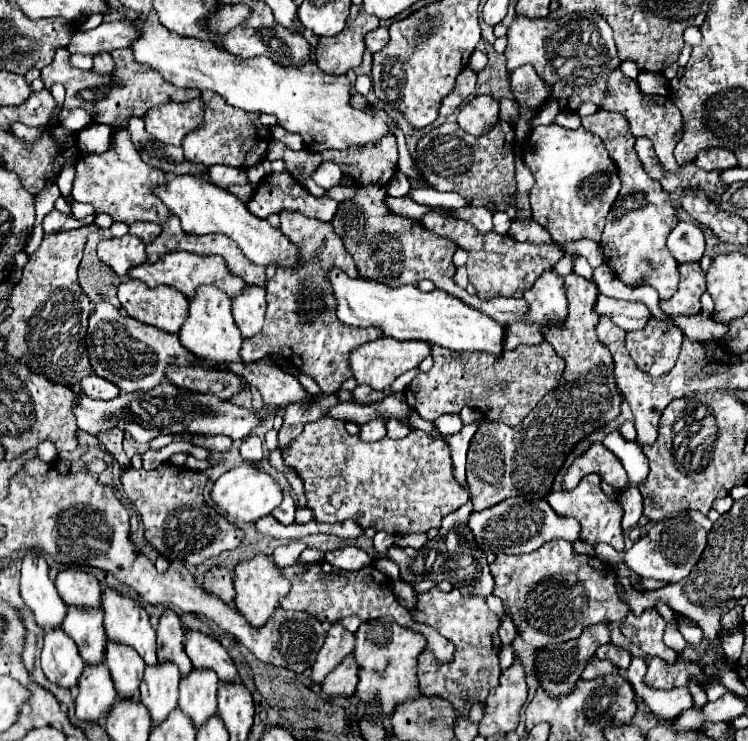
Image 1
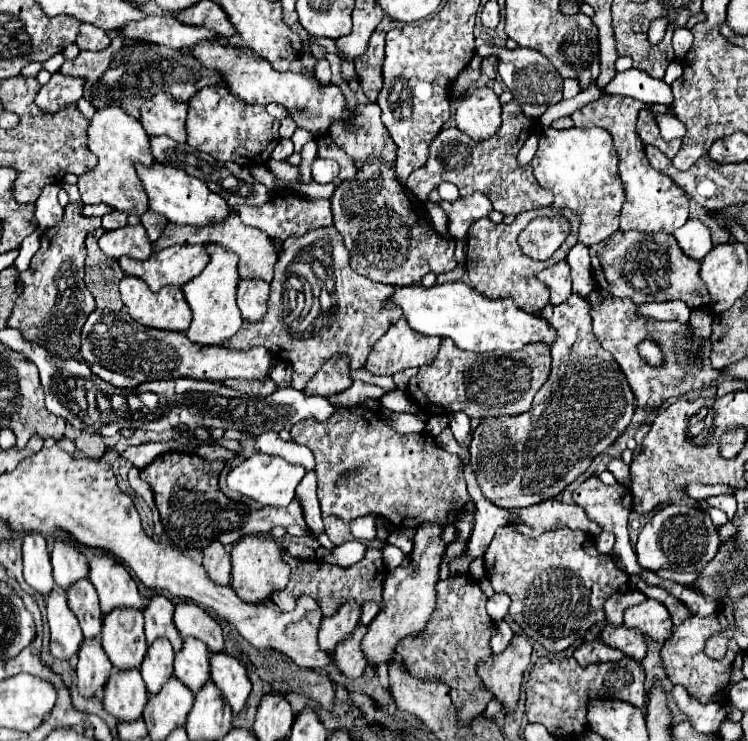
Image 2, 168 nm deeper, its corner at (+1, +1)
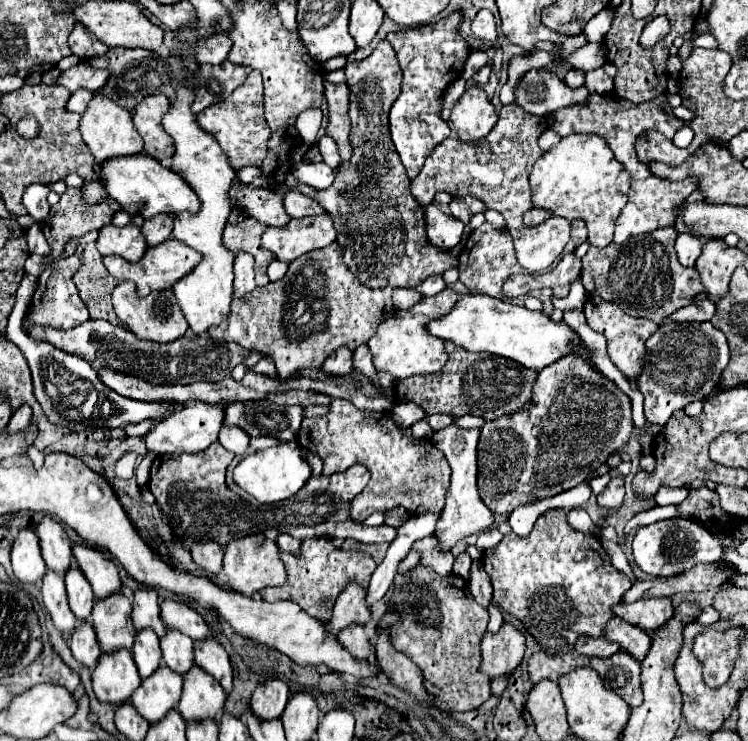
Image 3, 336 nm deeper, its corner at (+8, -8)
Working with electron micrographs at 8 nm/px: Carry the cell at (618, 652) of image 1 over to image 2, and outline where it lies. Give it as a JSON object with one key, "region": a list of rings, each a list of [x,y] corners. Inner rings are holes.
{"region":[[[606,624],[600,638],[606,644],[618,648],[622,654],[626,654],[626,656],[630,656],[630,658],[634,658],[638,662],[646,656],[646,650],[648,650],[646,638],[642,636],[642,632],[638,632],[634,628],[628,628],[624,624],[620,624],[620,626]]]}

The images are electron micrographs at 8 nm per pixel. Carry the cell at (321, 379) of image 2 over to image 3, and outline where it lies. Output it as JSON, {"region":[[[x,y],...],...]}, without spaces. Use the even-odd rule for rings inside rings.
{"region":[[[339,349],[335,353],[329,355],[329,359],[323,363],[323,373],[331,375],[331,377],[343,377],[347,375],[353,367],[351,367],[351,357],[353,353],[347,353],[345,349]]]}

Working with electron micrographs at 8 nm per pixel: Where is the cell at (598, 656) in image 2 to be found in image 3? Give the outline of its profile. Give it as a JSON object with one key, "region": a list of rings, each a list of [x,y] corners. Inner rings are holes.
{"region":[[[599,637],[599,639],[579,639],[579,643],[575,643],[575,653],[579,655],[587,655],[587,657],[611,657],[613,653],[619,651],[617,643],[609,643],[607,639]]]}

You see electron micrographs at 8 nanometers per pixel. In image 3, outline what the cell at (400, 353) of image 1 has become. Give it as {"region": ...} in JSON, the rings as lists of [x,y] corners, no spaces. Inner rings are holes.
{"region":[[[445,287],[441,293],[433,297],[425,297],[421,303],[417,303],[413,309],[407,311],[395,311],[391,317],[387,317],[379,331],[369,339],[367,347],[373,355],[373,365],[377,371],[387,371],[395,379],[405,379],[419,373],[435,373],[443,367],[447,361],[447,353],[443,349],[443,339],[435,339],[433,335],[427,335],[423,327],[427,325],[427,319],[435,319],[443,313],[447,313],[455,305],[457,293],[451,287]]]}

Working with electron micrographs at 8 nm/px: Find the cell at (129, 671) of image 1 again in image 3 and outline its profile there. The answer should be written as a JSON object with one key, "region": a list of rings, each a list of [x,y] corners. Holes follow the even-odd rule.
{"region":[[[123,593],[111,595],[111,599],[103,603],[95,603],[91,623],[103,653],[113,653],[117,649],[133,651],[137,631],[131,619],[131,603]]]}

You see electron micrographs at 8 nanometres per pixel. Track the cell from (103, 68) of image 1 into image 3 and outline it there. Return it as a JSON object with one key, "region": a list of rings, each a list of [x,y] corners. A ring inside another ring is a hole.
{"region":[[[75,23],[75,29],[69,35],[69,47],[73,55],[81,59],[101,57],[103,53],[107,53],[107,45],[99,43],[99,39],[95,39],[95,35],[91,35],[85,27],[79,27],[79,23]]]}

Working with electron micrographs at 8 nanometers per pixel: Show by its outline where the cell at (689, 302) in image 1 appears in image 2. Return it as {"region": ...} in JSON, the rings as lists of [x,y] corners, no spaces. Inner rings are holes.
{"region":[[[618,230],[606,242],[590,246],[592,274],[600,288],[614,296],[626,296],[634,304],[684,300],[690,308],[708,306],[710,294],[700,278],[700,262],[682,254],[672,234],[642,234],[638,230]]]}

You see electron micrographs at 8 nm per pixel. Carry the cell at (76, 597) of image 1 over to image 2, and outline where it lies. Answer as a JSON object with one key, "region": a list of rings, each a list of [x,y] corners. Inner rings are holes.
{"region":[[[56,538],[50,556],[52,556],[52,566],[54,566],[54,580],[60,588],[68,590],[76,580],[88,576],[86,556],[68,540]]]}

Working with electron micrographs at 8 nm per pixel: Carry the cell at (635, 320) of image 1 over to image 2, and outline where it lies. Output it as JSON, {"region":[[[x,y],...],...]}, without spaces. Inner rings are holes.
{"region":[[[652,302],[638,306],[638,314],[656,318],[656,320],[676,320],[680,324],[686,324],[690,318],[690,306],[686,302]]]}

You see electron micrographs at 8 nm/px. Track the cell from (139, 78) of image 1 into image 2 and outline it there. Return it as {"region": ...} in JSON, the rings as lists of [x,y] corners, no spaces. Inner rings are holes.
{"region":[[[112,36],[112,44],[102,52],[80,52],[78,58],[64,60],[60,72],[86,78],[84,98],[92,102],[94,108],[120,106],[134,118],[140,118],[140,106],[158,92],[168,92],[176,100],[188,102],[198,90],[224,84],[218,72],[206,70],[190,52],[124,36]]]}

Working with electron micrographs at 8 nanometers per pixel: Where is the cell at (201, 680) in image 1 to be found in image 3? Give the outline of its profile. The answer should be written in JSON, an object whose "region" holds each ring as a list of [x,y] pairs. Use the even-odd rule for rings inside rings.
{"region":[[[167,631],[167,635],[161,639],[161,651],[165,665],[179,673],[181,677],[189,673],[195,665],[193,655],[193,641],[187,635],[179,635],[177,631]]]}

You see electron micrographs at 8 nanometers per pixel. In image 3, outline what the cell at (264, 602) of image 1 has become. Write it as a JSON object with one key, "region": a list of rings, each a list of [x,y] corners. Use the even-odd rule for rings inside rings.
{"region":[[[251,535],[251,537],[231,541],[225,547],[223,573],[227,577],[229,589],[233,589],[235,593],[247,595],[247,597],[251,597],[253,593],[257,593],[257,591],[261,591],[265,587],[279,587],[279,585],[283,585],[287,581],[283,563],[279,559],[277,543],[265,539],[263,535]]]}

